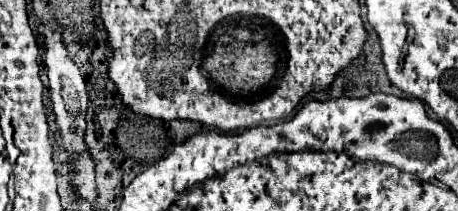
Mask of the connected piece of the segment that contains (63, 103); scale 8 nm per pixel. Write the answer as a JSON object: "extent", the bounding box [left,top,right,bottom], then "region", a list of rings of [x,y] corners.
{"extent":[45,28,87,152],"region":[[[45,28],[45,66],[49,76],[49,90],[51,90],[51,108],[57,116],[57,126],[61,130],[63,148],[67,152],[71,150],[85,150],[85,108],[87,108],[87,90],[85,90],[85,78],[81,76],[77,64],[67,56],[67,46],[63,42],[63,36],[51,28]]]}

